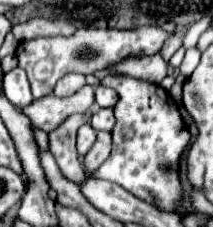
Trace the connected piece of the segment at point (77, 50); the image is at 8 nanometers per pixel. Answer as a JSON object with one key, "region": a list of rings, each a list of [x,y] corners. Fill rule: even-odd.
{"region":[[[141,26],[135,30],[97,30],[97,28],[79,28],[71,36],[53,36],[53,38],[33,38],[21,42],[17,46],[17,60],[19,68],[27,72],[31,82],[31,90],[35,98],[43,98],[53,94],[57,80],[65,74],[79,72],[79,74],[95,74],[107,70],[109,66],[129,58],[129,56],[153,56],[161,50],[163,42],[171,34],[157,28],[157,26]]]}

